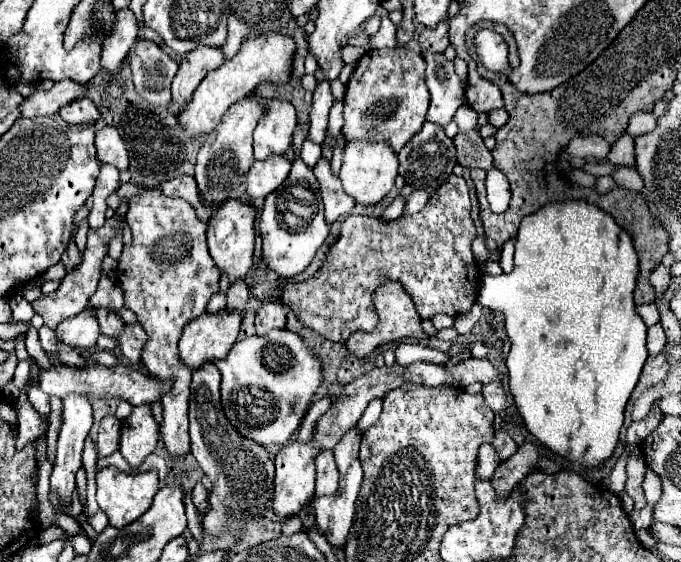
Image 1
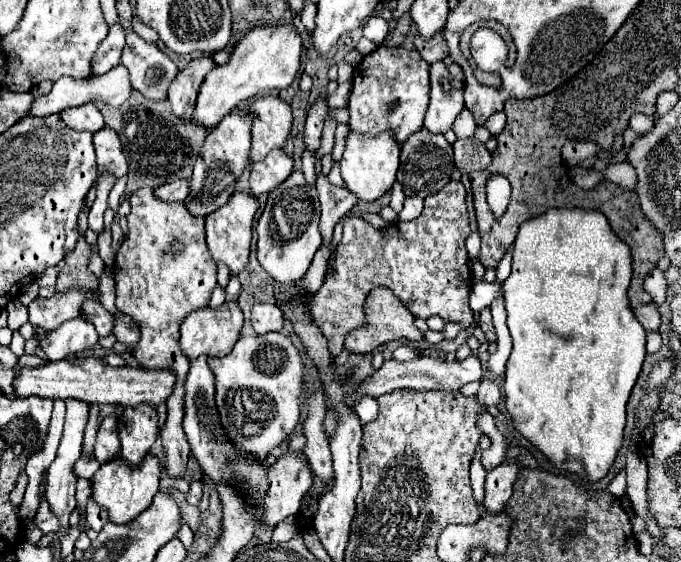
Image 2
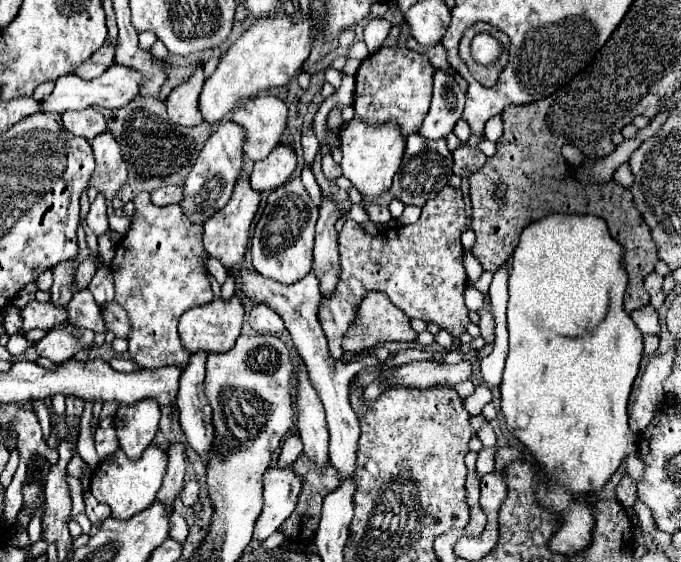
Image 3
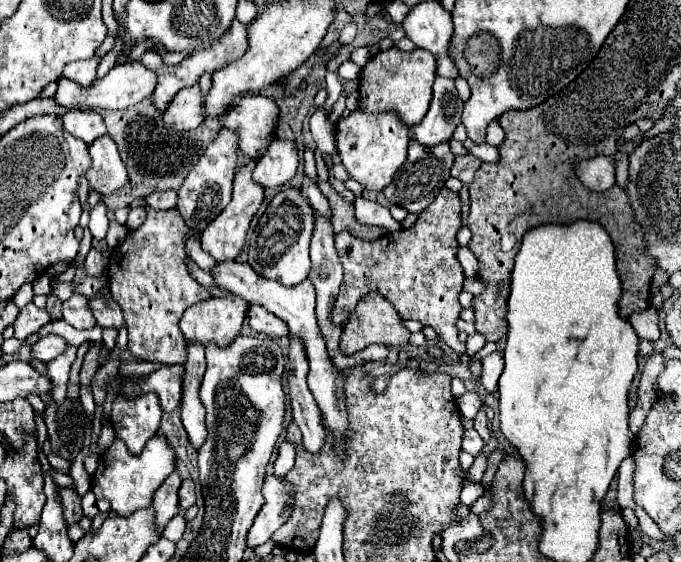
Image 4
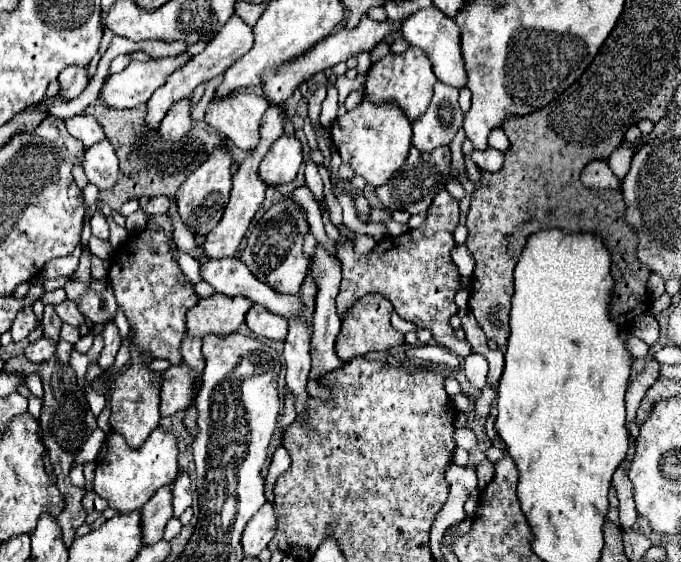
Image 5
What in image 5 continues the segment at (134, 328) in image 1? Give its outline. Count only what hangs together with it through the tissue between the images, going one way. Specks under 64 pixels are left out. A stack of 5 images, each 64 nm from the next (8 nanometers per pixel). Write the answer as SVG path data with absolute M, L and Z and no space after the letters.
M94 280L90 290L78 298L78 306L82 314L94 324L114 322L118 312L118 304L108 280Z

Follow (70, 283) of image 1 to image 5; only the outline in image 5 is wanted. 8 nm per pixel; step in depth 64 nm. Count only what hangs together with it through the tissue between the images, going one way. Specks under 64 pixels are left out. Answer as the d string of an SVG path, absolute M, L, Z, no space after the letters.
M32 306L22 308L22 310L16 314L16 318L14 318L14 322L12 322L12 328L10 328L12 340L14 340L14 342L24 340L36 326L38 326L38 318L36 318Z

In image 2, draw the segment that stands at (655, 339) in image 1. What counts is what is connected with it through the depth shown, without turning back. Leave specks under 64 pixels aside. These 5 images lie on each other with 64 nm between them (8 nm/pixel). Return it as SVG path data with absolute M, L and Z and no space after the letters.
M656 330L656 332L646 332L646 352L648 354L654 354L658 352L662 346L662 334Z

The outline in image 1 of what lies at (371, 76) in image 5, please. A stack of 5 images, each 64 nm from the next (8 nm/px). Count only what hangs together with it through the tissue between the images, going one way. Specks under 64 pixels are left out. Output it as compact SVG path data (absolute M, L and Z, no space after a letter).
M404 46L366 52L346 84L342 126L346 142L388 142L398 154L422 130L426 120L430 96L424 82L424 66L424 58Z

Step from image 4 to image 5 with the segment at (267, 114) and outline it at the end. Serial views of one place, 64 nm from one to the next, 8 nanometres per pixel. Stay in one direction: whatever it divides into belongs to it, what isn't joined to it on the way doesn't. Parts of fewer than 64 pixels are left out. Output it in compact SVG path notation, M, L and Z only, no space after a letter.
M238 92L222 100L212 100L204 120L238 148L252 152L260 142L260 122L268 108L270 104L264 96Z

